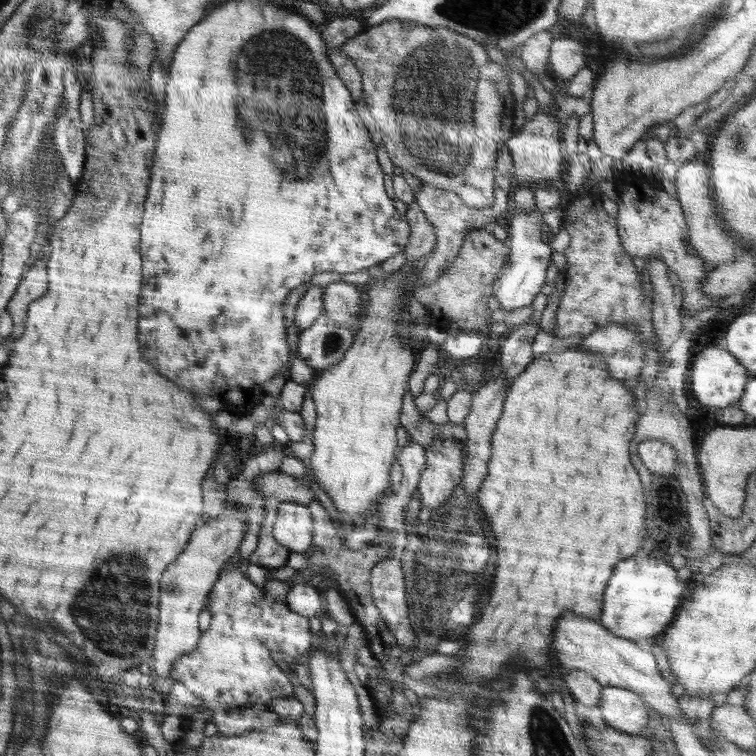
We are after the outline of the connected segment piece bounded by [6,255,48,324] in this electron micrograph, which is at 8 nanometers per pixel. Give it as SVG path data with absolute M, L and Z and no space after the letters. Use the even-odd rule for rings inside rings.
M47 255L43 259L34 258L33 263L18 283L12 300L7 302L6 310L14 320L13 324L24 324L28 319L29 305L34 300L42 298L42 294L48 290L46 266L48 266Z

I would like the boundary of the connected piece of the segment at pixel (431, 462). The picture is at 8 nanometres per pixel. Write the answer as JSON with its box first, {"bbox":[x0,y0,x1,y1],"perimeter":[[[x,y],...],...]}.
{"bbox":[417,437,463,510],"perimeter":[[[434,437],[426,449],[425,455],[426,468],[422,471],[422,476],[420,476],[417,491],[420,493],[422,507],[434,510],[444,504],[454,492],[456,485],[462,482],[463,450],[458,442]]]}

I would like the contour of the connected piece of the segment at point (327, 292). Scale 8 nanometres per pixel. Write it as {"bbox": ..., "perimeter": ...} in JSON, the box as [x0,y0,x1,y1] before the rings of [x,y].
{"bbox":[323,280,365,328],"perimeter":[[[341,280],[332,282],[323,288],[324,314],[337,323],[355,328],[365,299],[362,287]]]}

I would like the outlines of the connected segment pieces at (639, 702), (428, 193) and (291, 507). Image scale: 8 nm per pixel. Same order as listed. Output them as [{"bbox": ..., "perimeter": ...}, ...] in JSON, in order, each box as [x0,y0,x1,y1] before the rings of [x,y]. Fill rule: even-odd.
[{"bbox":[598,686,649,735],"perimeter":[[[604,686],[598,704],[606,726],[630,735],[648,726],[649,706],[631,690],[618,686]]]},{"bbox":[415,145,514,287],"perimeter":[[[504,145],[499,152],[499,157],[495,169],[495,199],[489,207],[474,209],[466,206],[462,199],[455,192],[436,188],[430,185],[422,185],[415,195],[415,201],[426,218],[432,223],[436,233],[436,245],[432,253],[427,256],[426,265],[420,271],[421,287],[433,283],[440,273],[456,258],[463,244],[465,236],[472,229],[482,229],[485,224],[494,221],[505,221],[507,218],[508,194],[512,188],[512,178],[514,177],[514,163],[512,155]]]},{"bbox":[273,502,313,553],"perimeter":[[[281,502],[278,507],[273,535],[278,544],[293,552],[303,553],[313,541],[313,518],[307,505],[297,502]]]}]

